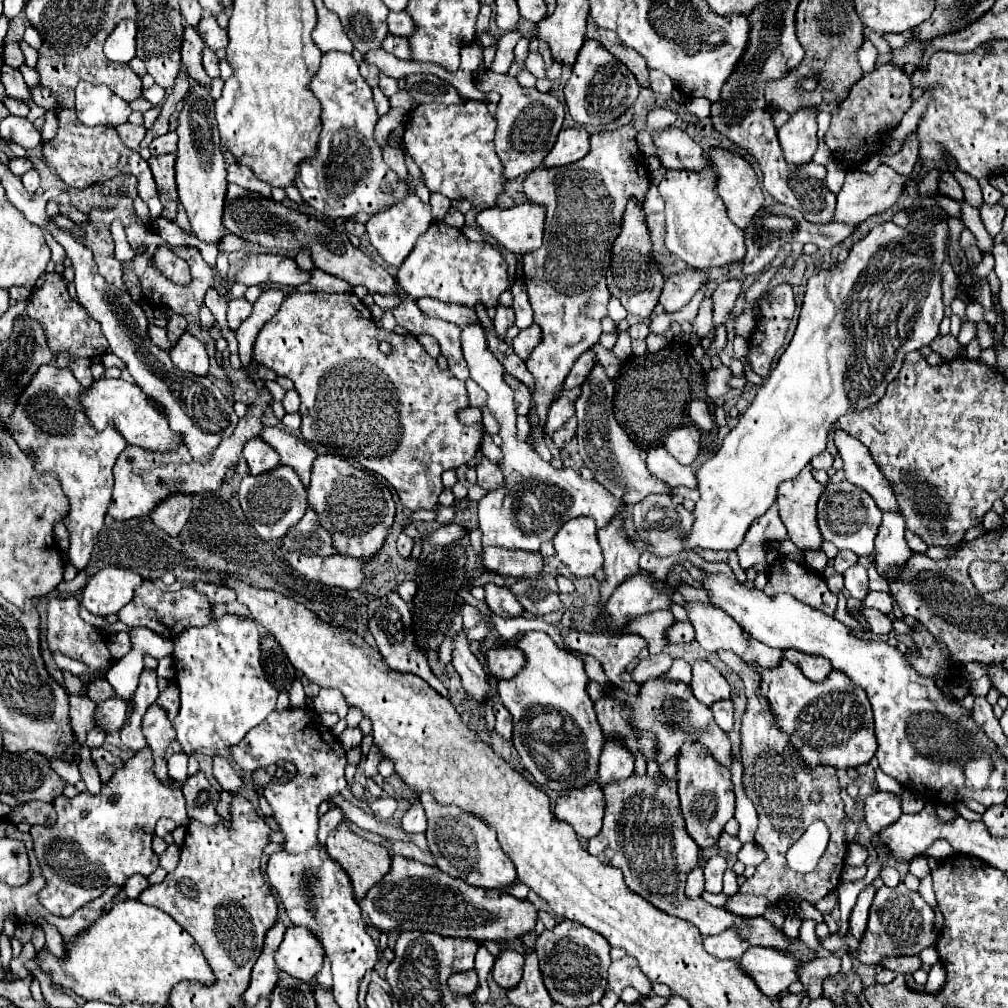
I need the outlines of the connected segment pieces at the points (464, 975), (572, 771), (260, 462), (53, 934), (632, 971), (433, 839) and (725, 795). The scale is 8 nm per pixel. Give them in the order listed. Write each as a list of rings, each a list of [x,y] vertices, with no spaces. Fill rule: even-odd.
[[[475,969],[453,973],[453,977],[449,977],[449,989],[455,997],[469,995],[469,993],[477,991],[477,973],[475,973]]]
[[[541,631],[525,633],[515,647],[527,655],[527,663],[515,677],[498,680],[497,693],[513,715],[513,745],[521,761],[541,789],[567,791],[585,787],[599,769],[603,731],[597,723],[593,701],[585,691],[589,679],[585,679],[583,661],[559,649]]]
[[[255,437],[255,439],[247,441],[247,445],[243,449],[243,457],[247,459],[253,475],[273,471],[273,467],[281,465],[281,461],[277,457],[277,451],[273,447],[269,447],[265,441],[261,441],[261,437]]]
[[[40,920],[39,924],[43,927],[43,931],[45,931],[45,937],[47,937],[47,949],[57,957],[57,959],[65,959],[65,947],[63,947],[63,937],[61,937],[61,933],[53,927],[53,925],[49,925],[47,921]]]
[[[623,957],[619,961],[613,961],[609,967],[609,987],[619,995],[625,987],[637,989],[643,997],[649,997],[651,993],[651,981],[641,973],[637,961],[633,957]]]
[[[425,791],[421,797],[423,797],[421,805],[427,813],[429,851],[433,853],[437,867],[443,873],[457,877],[469,885],[485,887],[485,889],[511,885],[517,879],[515,865],[513,865],[511,857],[501,849],[501,845],[495,837],[495,829],[491,829],[479,817],[463,811],[461,807],[441,805],[441,803],[433,801],[433,795],[429,791]]]
[[[687,741],[681,747],[677,759],[677,781],[679,781],[677,793],[681,799],[681,813],[685,819],[687,833],[695,839],[695,843],[701,849],[713,847],[723,831],[723,825],[735,813],[735,793],[733,793],[733,781],[729,769],[717,765],[717,761],[713,761],[711,753],[703,745],[697,745],[695,741]]]

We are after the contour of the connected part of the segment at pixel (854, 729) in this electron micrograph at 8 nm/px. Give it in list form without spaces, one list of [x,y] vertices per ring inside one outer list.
[[[783,661],[777,669],[751,667],[763,679],[763,695],[769,699],[777,727],[789,733],[793,747],[801,753],[807,765],[851,769],[871,761],[877,751],[871,705],[867,693],[859,685],[853,685],[845,673],[833,669],[825,681],[815,683],[789,661]]]

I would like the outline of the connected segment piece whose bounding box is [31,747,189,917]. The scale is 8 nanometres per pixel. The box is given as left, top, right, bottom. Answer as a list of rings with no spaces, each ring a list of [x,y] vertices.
[[[149,747],[137,751],[123,769],[115,771],[101,795],[79,793],[77,797],[57,797],[53,801],[57,823],[51,827],[31,827],[35,855],[47,885],[39,891],[41,905],[53,915],[69,917],[85,903],[97,899],[105,885],[123,885],[133,873],[151,875],[159,867],[159,857],[151,849],[153,829],[161,817],[172,818],[177,826],[188,823],[185,797],[181,789],[171,789],[159,781]]]

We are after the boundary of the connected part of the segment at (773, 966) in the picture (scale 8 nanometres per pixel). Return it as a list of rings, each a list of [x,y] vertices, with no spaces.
[[[749,947],[739,959],[743,973],[753,977],[755,985],[767,997],[775,997],[781,991],[787,991],[791,983],[797,981],[797,967],[803,965],[797,957],[765,947]]]

